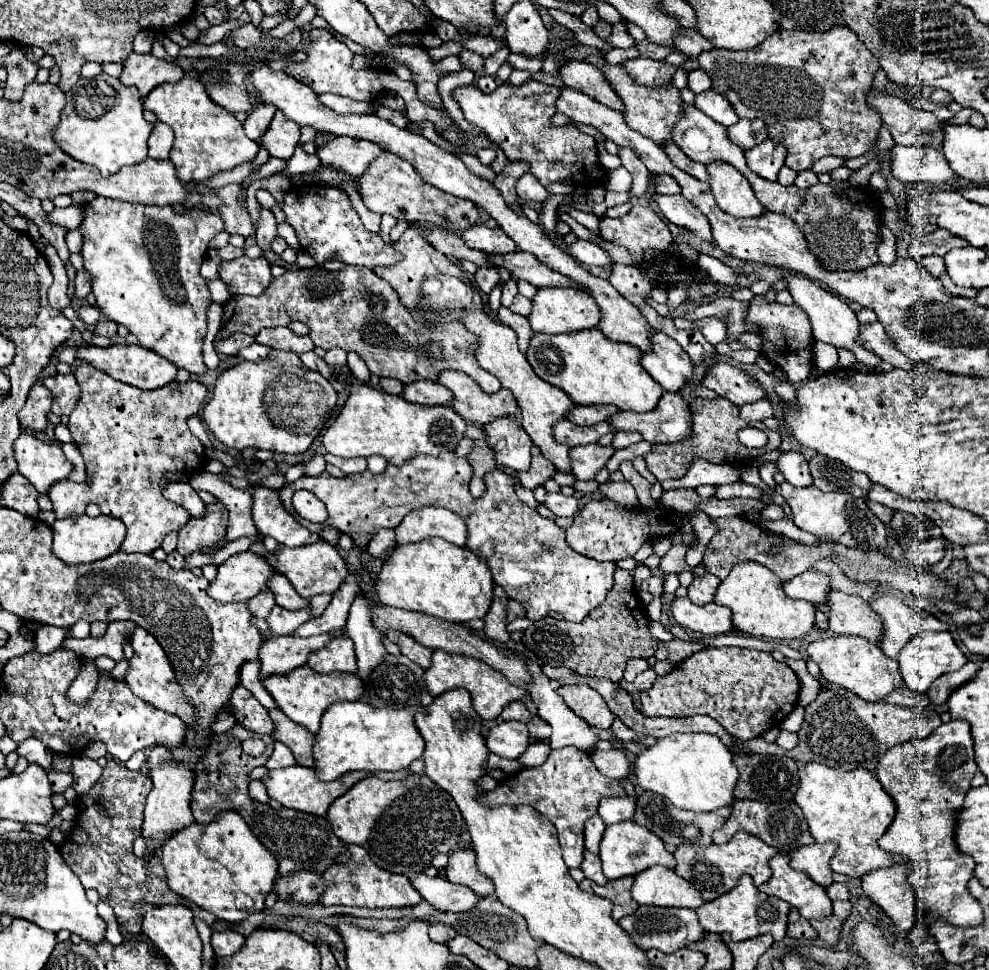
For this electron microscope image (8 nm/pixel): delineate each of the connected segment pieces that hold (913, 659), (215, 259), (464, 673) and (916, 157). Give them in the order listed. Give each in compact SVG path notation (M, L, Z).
M920 632L914 638L910 638L910 642L902 648L898 662L900 662L900 672L904 678L904 684L914 692L926 692L928 686L938 676L960 670L968 662L968 658L960 652L960 648L956 646L950 632Z
M208 250L208 254L206 254L206 260L204 260L202 268L200 268L202 276L204 276L206 280L214 280L214 278L218 278L220 264L222 264L222 258L216 254L216 250Z
M434 650L432 666L426 670L424 678L426 678L426 688L428 688L430 696L434 696L434 698L448 692L448 690L454 690L454 688L466 688L472 696L472 706L482 720L496 720L506 704L516 702L516 700L524 700L528 696L528 692L524 688L510 684L504 674L490 668L486 662L482 662L478 658L462 656L462 654L442 652L442 650Z
M898 144L892 148L892 174L904 184L924 182L930 186L940 186L956 180L956 174L942 152L934 148Z

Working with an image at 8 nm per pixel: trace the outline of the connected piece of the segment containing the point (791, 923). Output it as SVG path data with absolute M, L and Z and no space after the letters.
M792 908L790 918L788 918L788 936L798 938L798 940L814 940L818 936L818 932L814 932L814 928L810 926L808 920L802 920L802 916L796 908Z

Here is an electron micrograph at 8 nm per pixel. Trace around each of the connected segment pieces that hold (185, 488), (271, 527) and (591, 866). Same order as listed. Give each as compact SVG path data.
M172 482L164 488L164 496L188 510L192 518L206 516L206 504L188 482Z
M226 472L220 474L228 484L238 490L252 490L252 518L260 536L272 536L276 542L296 548L310 542L312 532L298 524L298 520L282 508L280 488L266 488L250 484L246 478L234 478Z
M584 852L584 862L582 862L582 872L584 872L584 876L588 878L588 880L592 880L592 882L596 882L596 884L606 884L608 882L608 878L602 874L602 862L600 862L600 858L596 856L596 854L592 854L592 852Z

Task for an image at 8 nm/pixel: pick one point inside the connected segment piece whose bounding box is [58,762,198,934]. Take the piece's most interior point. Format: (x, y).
(99, 849)

